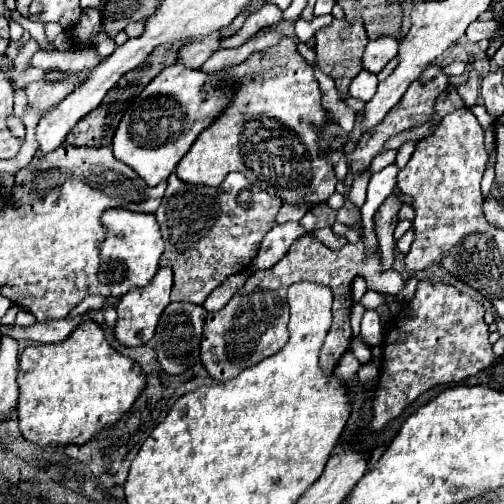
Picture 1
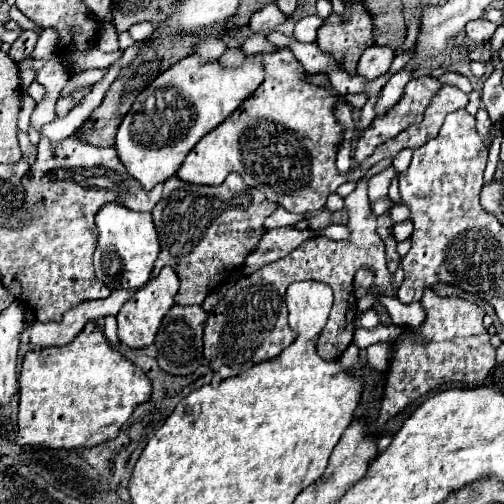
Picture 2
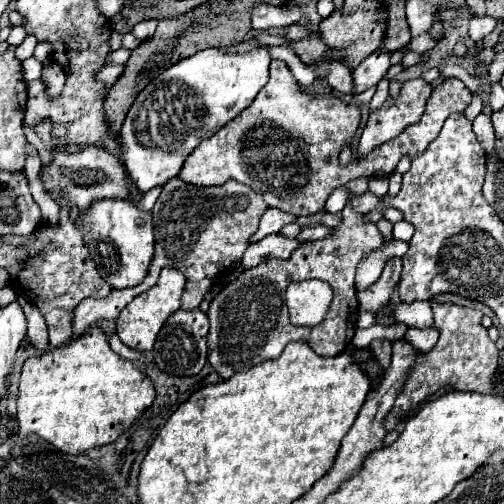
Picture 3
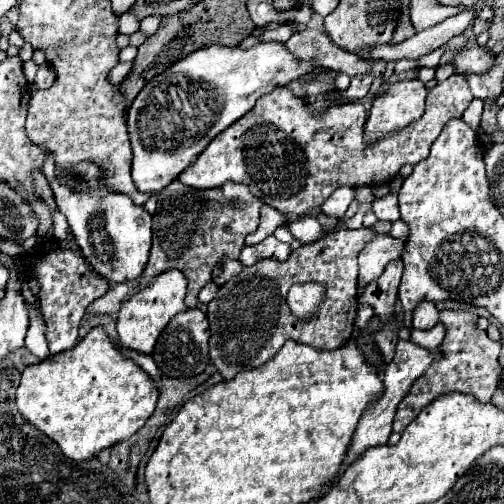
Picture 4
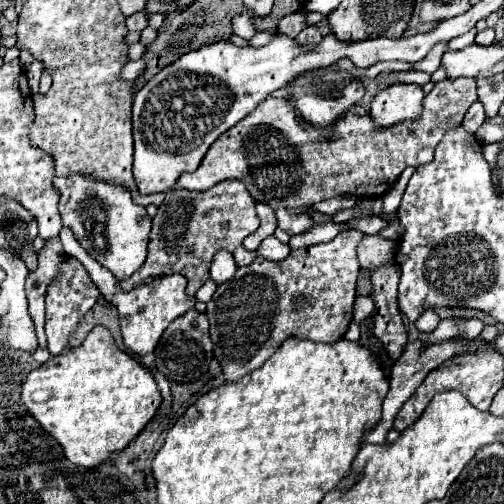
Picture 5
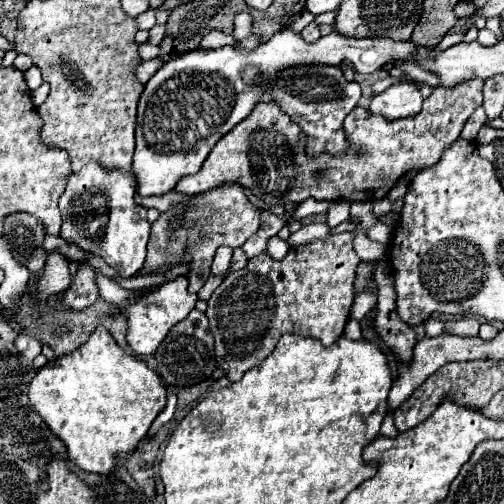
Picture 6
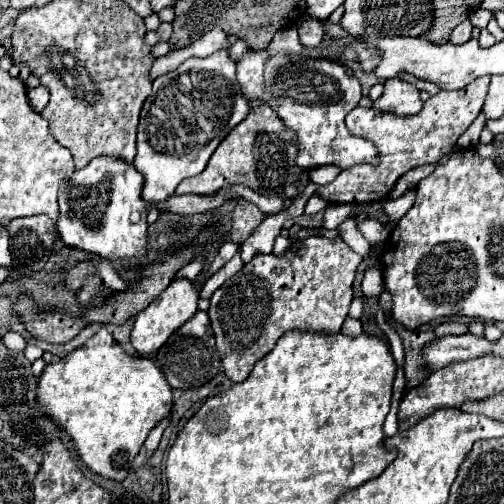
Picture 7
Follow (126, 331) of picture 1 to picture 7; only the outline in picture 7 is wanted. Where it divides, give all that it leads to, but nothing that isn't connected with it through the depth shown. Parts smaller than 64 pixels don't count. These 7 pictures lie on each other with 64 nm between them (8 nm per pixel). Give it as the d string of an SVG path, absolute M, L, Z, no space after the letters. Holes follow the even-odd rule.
M178 278L172 280L172 284L152 300L152 304L142 310L136 318L134 318L134 330L132 330L132 346L136 348L136 352L140 356L148 356L158 352L166 340L172 336L172 332L176 332L182 324L186 324L198 310L198 288L194 288L194 284L186 278Z

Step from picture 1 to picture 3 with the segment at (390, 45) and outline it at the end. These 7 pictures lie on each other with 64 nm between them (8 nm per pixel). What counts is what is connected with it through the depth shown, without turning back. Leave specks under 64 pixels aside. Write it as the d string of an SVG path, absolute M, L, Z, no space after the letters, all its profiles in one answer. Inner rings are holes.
M376 50L372 56L368 56L358 68L354 68L352 78L354 78L354 94L366 92L368 88L376 86L380 78L388 72L390 68L390 54L384 50Z

